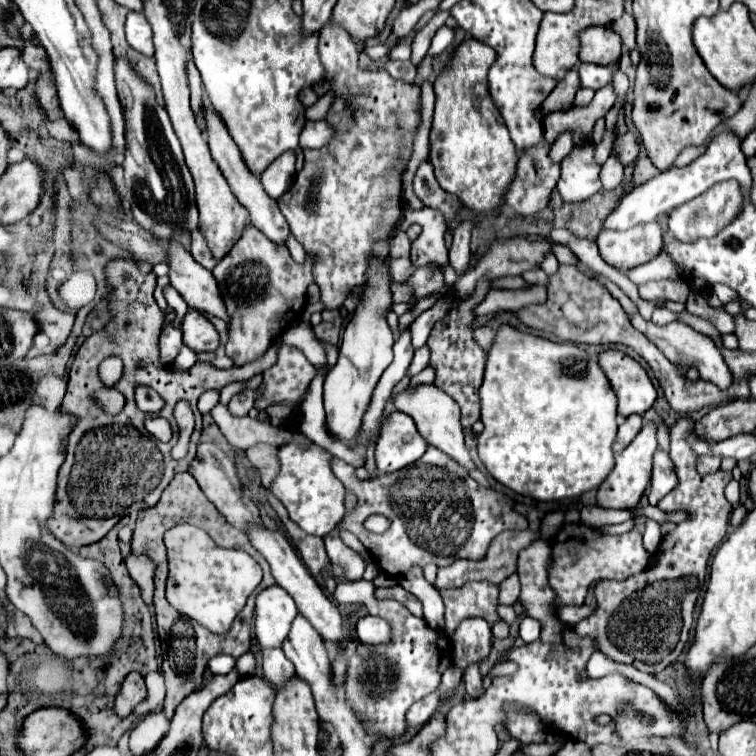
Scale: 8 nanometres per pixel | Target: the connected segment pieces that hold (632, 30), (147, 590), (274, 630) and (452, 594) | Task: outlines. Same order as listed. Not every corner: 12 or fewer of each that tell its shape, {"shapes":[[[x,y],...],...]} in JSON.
{"shapes":[[[625,12],[611,22],[625,47],[636,48],[636,22]],[[143,554],[125,558],[147,606],[153,604],[157,564]],[[283,588],[255,598],[255,634],[261,648],[281,646],[295,616]],[[469,582],[443,590],[447,634],[465,618],[481,614],[497,622],[499,588]]]}

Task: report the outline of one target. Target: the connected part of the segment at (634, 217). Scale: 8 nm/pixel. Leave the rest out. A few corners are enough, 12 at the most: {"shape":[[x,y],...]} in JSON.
{"shape":[[731,132],[685,168],[661,172],[623,196],[603,228],[655,220],[719,180],[747,196],[751,172]]}

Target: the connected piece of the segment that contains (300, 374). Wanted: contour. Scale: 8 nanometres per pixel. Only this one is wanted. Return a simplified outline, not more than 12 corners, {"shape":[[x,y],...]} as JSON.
{"shape":[[283,344],[255,408],[299,404],[317,368]]}

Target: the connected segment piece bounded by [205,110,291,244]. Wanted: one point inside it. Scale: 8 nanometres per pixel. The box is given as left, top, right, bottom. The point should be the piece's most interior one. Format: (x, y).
(264, 213)

